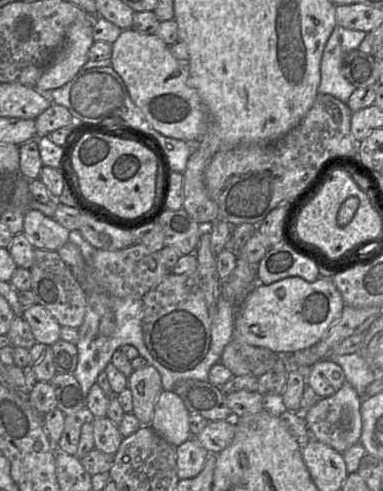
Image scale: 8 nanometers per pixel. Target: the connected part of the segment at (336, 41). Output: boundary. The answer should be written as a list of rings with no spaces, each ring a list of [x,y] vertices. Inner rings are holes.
[[[336,25],[325,45],[320,64],[318,92],[329,94],[347,104],[355,87],[341,72],[344,55],[358,49],[367,33]]]

